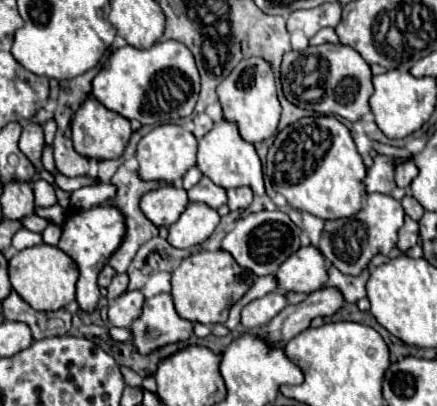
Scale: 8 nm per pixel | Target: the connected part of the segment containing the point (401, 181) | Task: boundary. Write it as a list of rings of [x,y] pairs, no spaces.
[[[410,159],[398,163],[396,169],[394,169],[396,185],[398,185],[398,187],[408,187],[408,185],[412,183],[412,179],[416,177],[416,173],[418,173],[418,169],[416,169],[416,165],[414,165]]]

